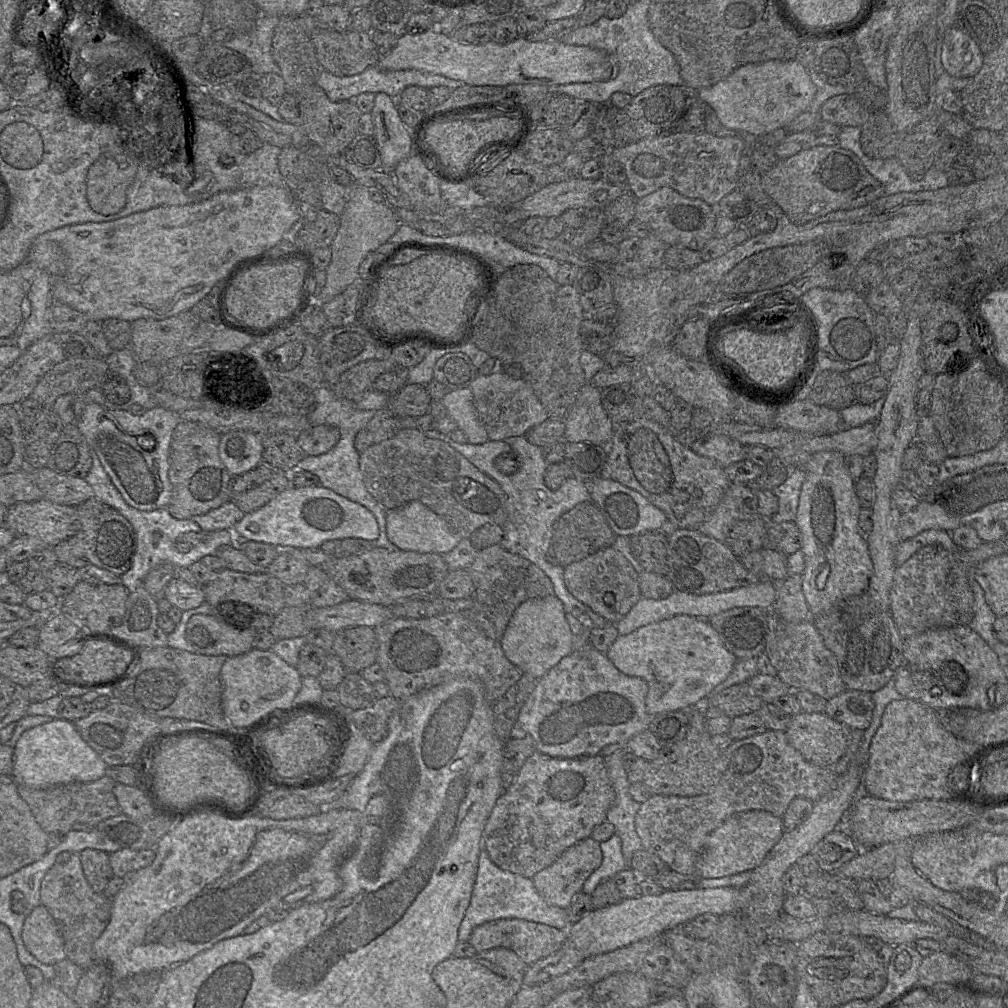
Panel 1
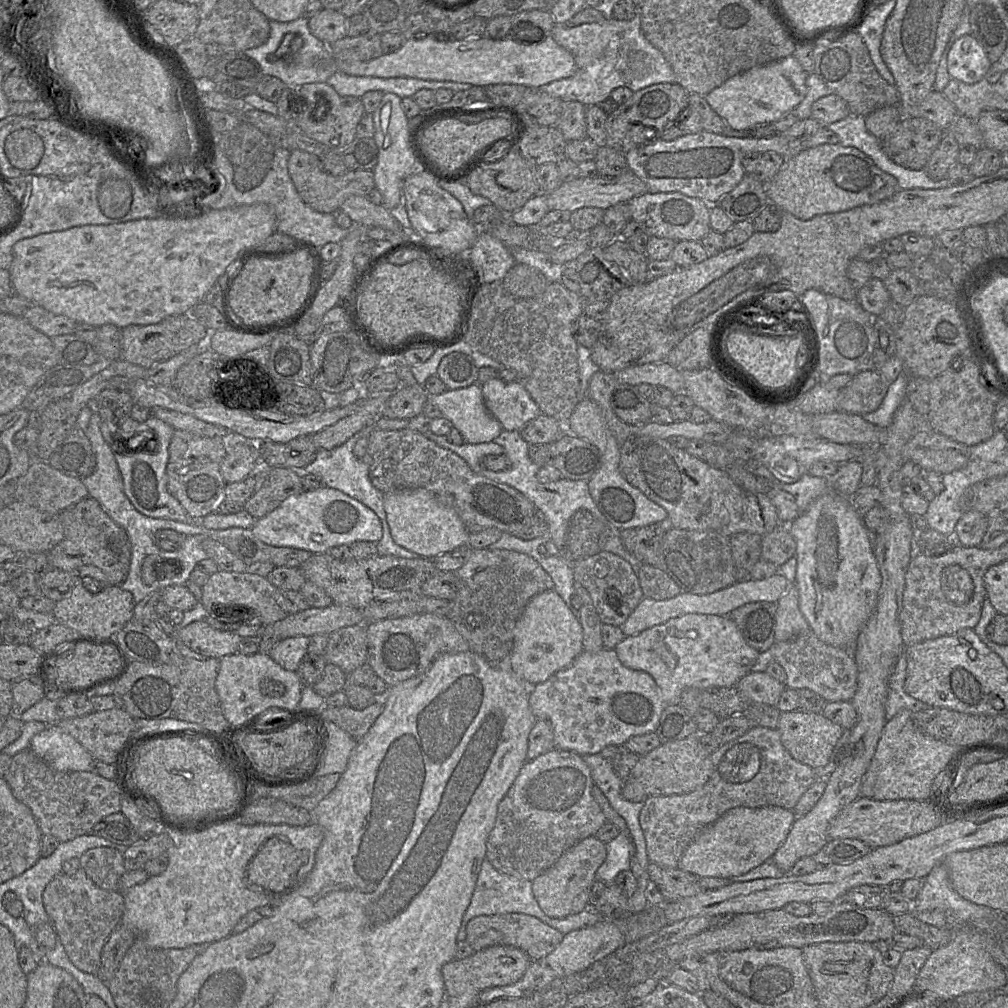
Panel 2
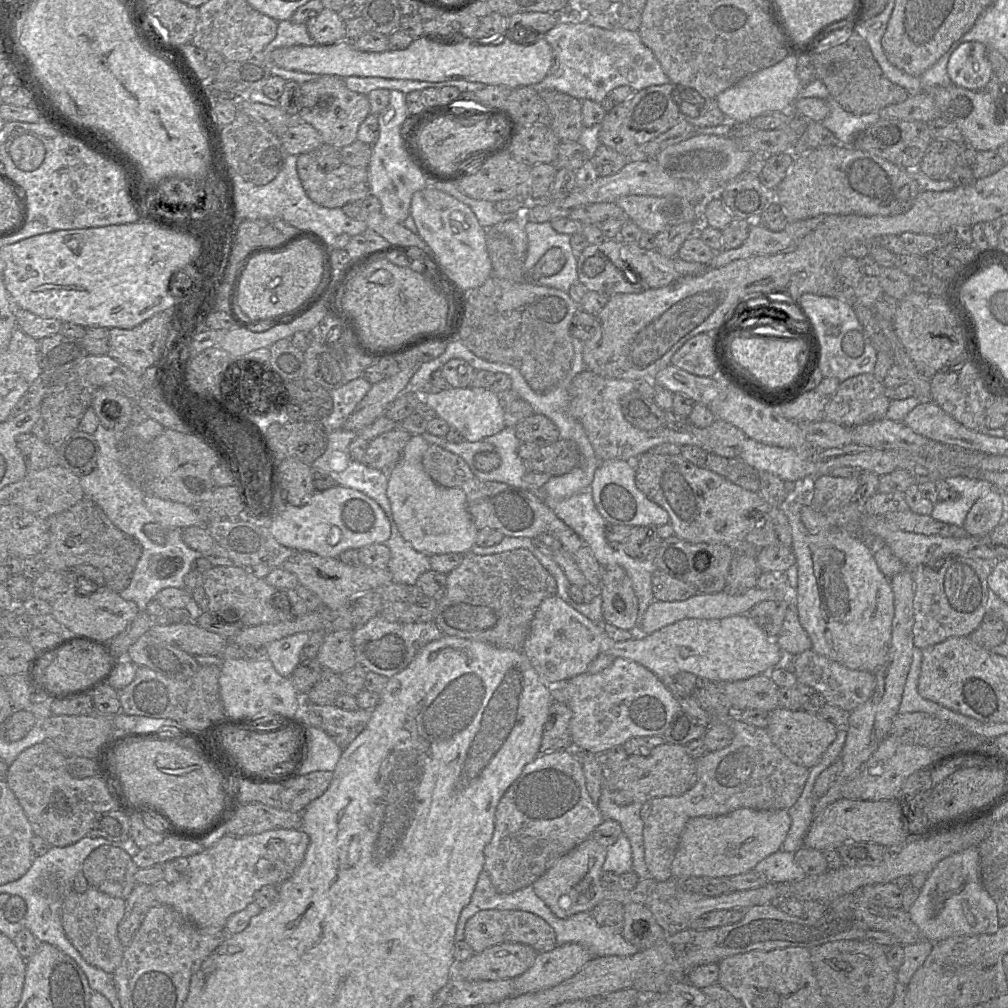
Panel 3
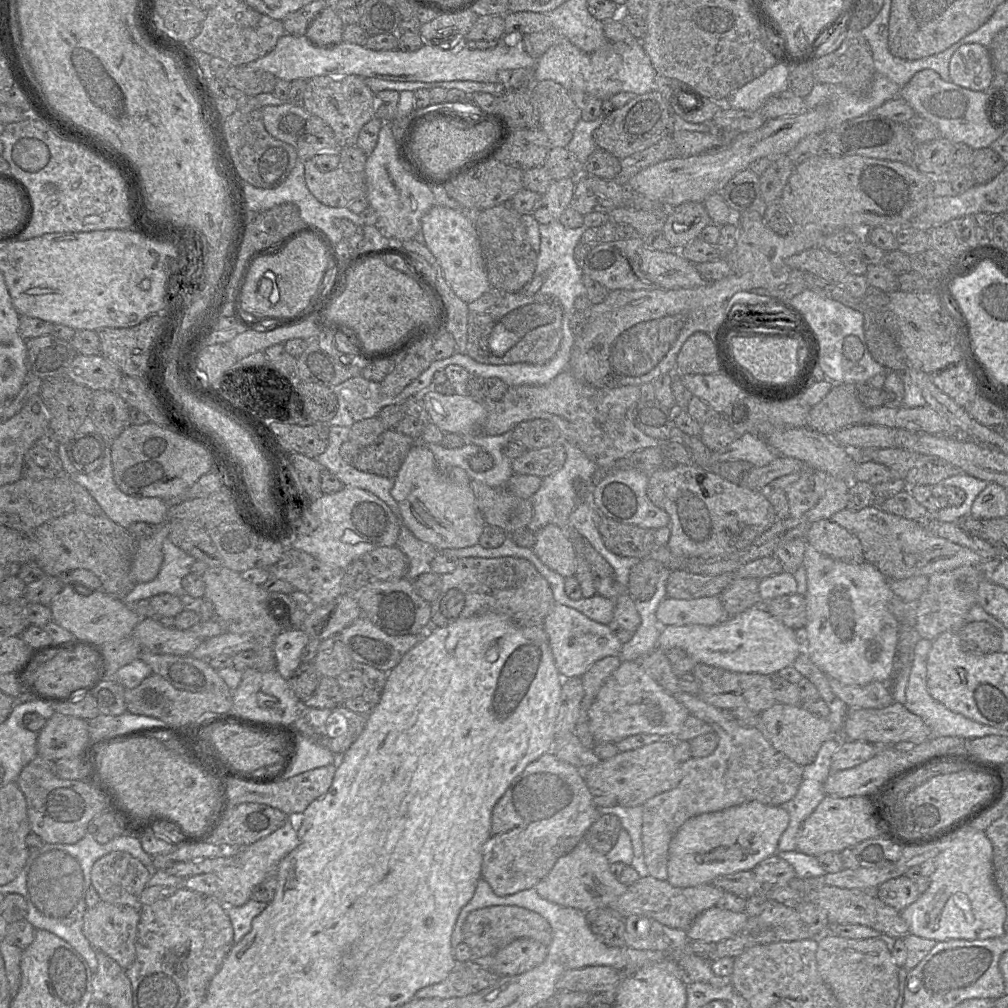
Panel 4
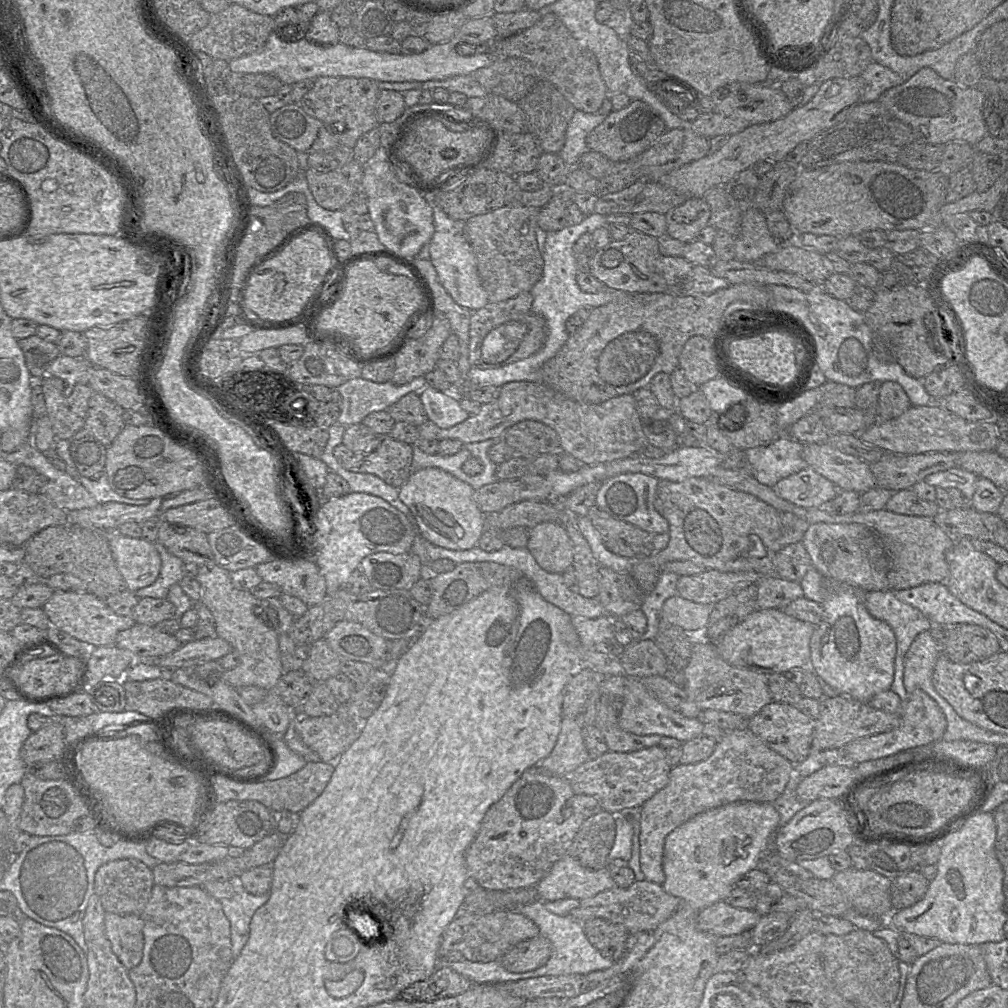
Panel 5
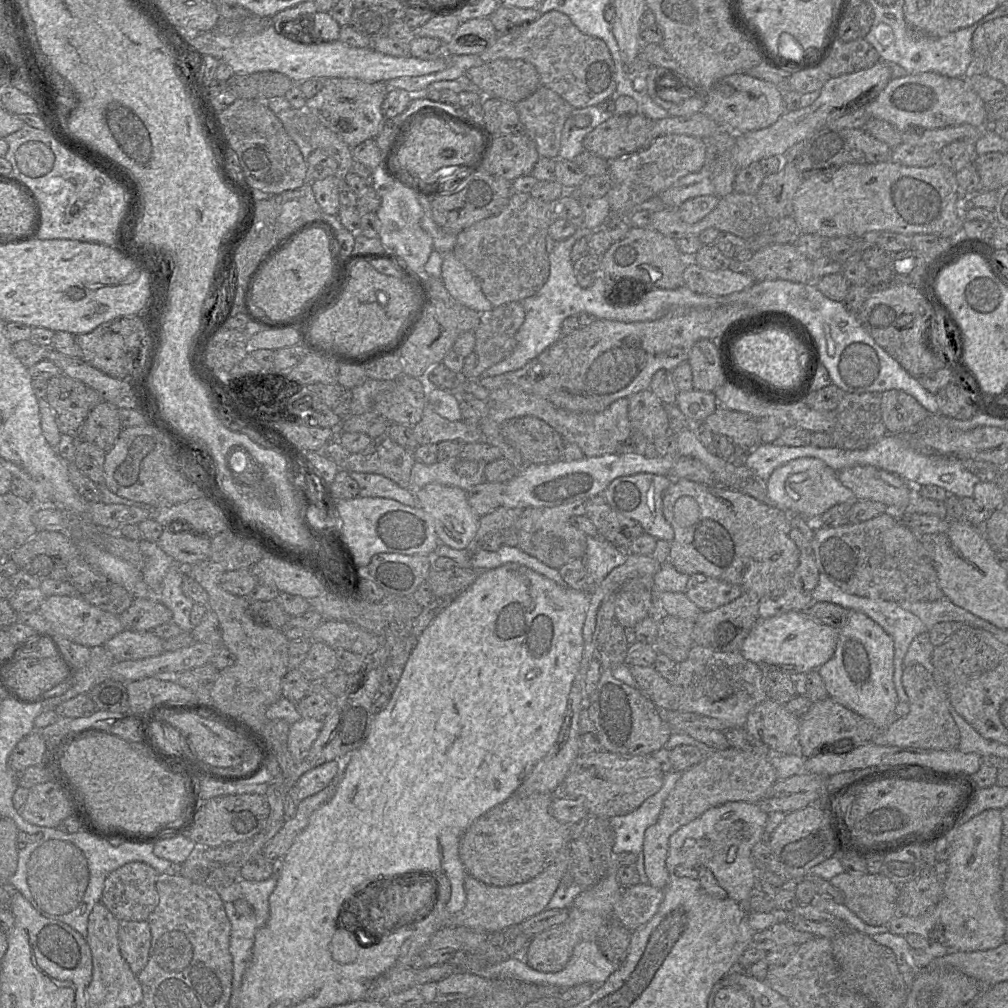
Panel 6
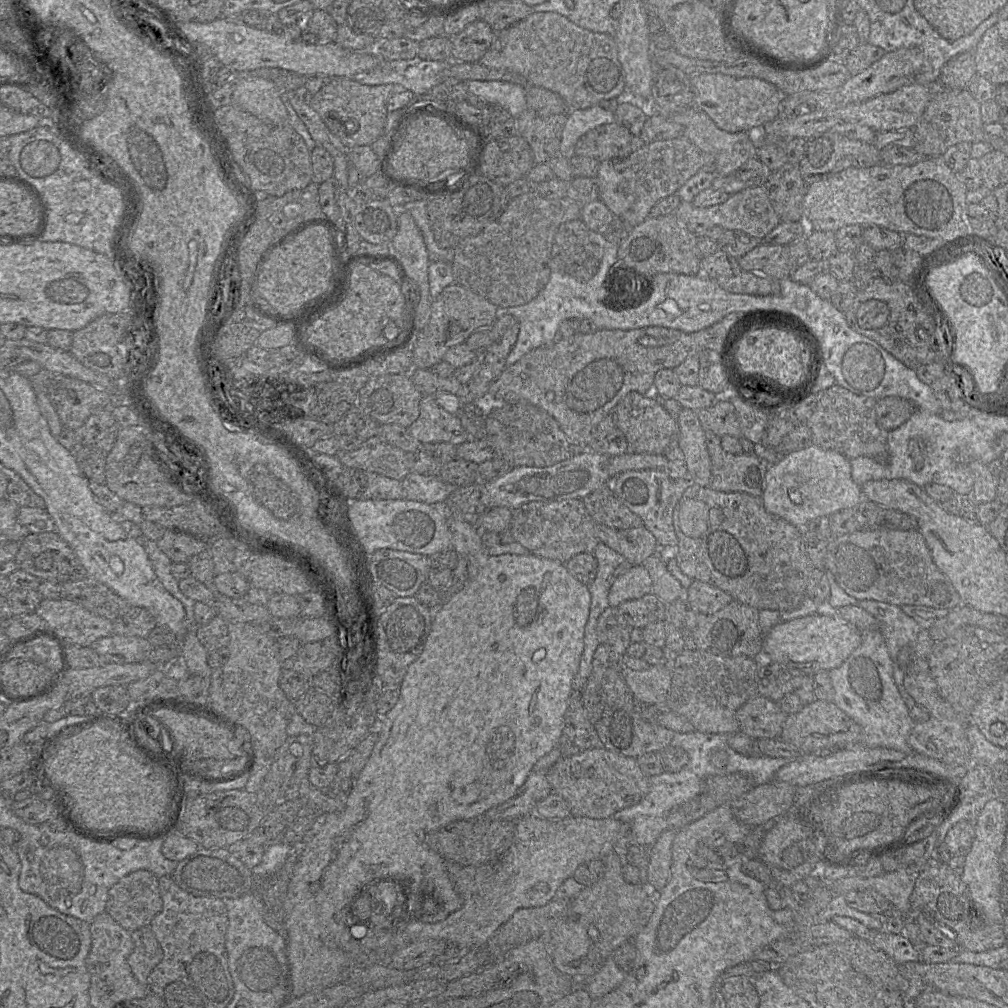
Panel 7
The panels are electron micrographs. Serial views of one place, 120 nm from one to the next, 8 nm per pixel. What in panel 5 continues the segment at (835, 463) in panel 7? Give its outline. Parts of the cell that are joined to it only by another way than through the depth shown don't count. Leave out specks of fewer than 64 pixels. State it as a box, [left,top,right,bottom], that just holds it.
[772,467,839,508]

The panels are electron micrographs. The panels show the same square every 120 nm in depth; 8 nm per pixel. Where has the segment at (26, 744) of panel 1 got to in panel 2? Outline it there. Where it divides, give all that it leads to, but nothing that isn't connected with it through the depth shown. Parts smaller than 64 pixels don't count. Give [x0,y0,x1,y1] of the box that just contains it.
[29,725,94,771]

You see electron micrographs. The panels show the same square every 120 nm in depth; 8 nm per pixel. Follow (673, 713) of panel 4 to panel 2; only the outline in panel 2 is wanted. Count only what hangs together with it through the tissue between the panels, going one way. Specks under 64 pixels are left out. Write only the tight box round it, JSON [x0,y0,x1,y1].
[529,649,666,756]

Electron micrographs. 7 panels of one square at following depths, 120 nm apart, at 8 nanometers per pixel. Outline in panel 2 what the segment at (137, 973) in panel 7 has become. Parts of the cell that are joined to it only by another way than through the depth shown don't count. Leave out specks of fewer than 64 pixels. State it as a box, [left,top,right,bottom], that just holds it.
[42,868,123,975]

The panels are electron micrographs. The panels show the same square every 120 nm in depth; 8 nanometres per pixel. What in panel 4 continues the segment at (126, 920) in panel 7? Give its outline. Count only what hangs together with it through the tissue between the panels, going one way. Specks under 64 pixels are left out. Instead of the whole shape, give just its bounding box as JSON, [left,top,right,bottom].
[91,851,155,908]

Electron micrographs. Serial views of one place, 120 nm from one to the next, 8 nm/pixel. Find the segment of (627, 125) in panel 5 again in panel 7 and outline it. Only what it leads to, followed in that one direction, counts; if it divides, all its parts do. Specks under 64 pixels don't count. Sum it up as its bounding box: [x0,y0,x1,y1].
[574,122,645,162]

